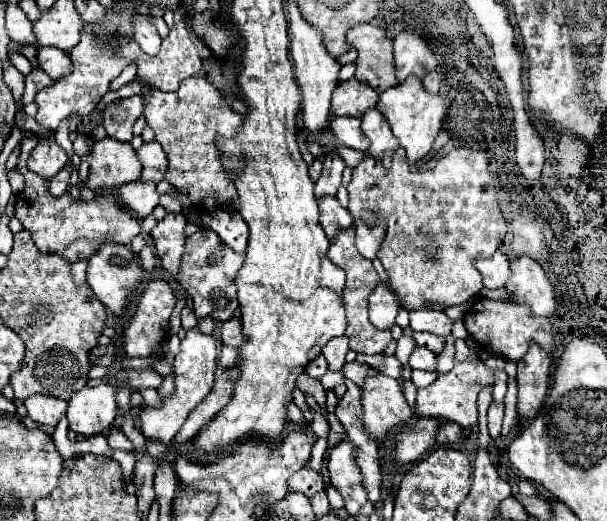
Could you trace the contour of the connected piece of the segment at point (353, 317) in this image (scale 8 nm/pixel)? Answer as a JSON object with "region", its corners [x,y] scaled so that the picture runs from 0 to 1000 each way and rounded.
{"region":[[[572,438],[565,445],[558,445],[552,457],[545,457],[545,468],[542,468],[542,480],[539,480],[545,491],[545,503],[562,511],[562,518],[568,518],[568,530],[572,530],[572,541],[568,541],[568,557],[565,557],[565,580],[568,580],[568,595],[572,595],[572,631],[568,643],[575,647],[577,670],[588,678],[603,681],[628,679],[631,668],[647,653],[644,637],[628,637],[628,633],[618,633],[618,626],[608,614],[608,595],[605,591],[605,568],[611,564],[611,557],[618,557],[618,549],[624,545],[624,530],[611,507],[611,499],[598,495],[591,488],[591,480],[585,476],[585,441],[582,438]]]}

